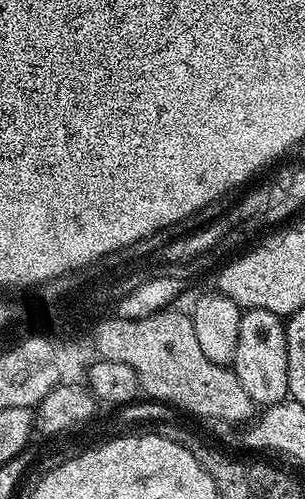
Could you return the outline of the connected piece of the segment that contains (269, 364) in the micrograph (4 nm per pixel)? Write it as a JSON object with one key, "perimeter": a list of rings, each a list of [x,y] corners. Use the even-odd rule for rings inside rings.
{"perimeter":[[[256,308],[245,310],[242,314],[240,333],[238,335],[232,368],[237,378],[240,379],[244,391],[247,392],[248,397],[252,399],[255,406],[265,407],[285,400],[289,394],[289,389],[287,387],[287,341],[283,320],[275,315],[274,312],[270,312],[267,309]]]}

